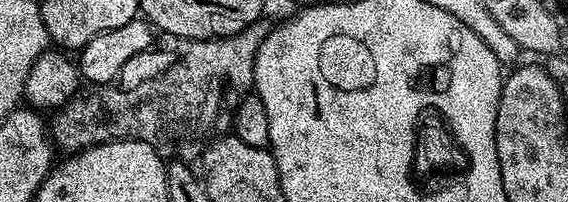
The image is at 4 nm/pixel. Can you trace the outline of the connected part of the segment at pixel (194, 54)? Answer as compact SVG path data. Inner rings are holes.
M260 17L256 19L254 23L248 25L248 27L243 28L242 31L236 31L218 39L204 39L195 42L189 39L179 39L178 42L176 42L176 47L173 48L172 51L158 51L158 49L155 49L137 53L137 57L129 57L129 61L125 61L125 65L114 83L96 83L88 86L86 89L79 90L65 106L58 108L58 110L52 114L55 116L50 116L49 133L51 137L60 148L63 146L64 149L67 150L67 153L84 151L87 147L96 147L102 143L111 143L115 139L140 139L142 143L154 149L164 161L174 159L179 161L198 160L203 152L207 150L208 143L228 134L228 132L232 130L235 121L235 111L239 108L239 102L241 102L246 95L252 94L255 86L255 58L257 57L259 47L262 45L264 37L271 32L272 28L272 24L270 22L266 23L265 20L266 18Z

